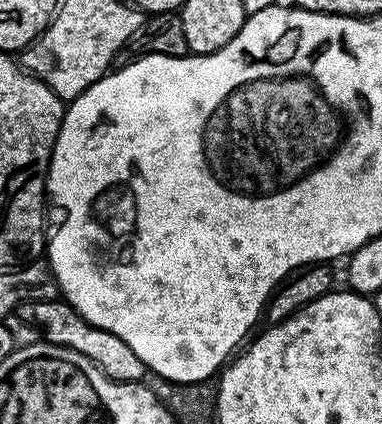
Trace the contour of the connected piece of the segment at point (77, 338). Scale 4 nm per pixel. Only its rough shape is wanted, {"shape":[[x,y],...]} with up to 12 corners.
{"shape":[[68,302],[17,307],[44,341],[87,356],[116,382],[141,382],[147,367]]}

